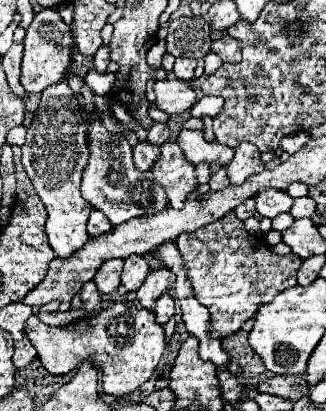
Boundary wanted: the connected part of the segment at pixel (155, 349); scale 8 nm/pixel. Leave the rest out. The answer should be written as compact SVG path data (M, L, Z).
M115 301L93 317L73 321L65 327L49 327L31 315L27 319L27 337L37 349L37 357L51 375L65 375L83 361L93 363L101 371L107 395L127 395L139 389L155 371L163 351L165 333L149 309L135 307L127 301Z

